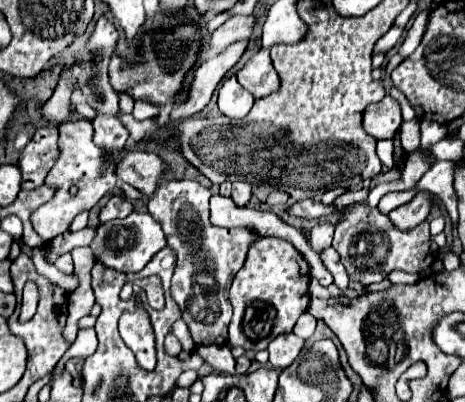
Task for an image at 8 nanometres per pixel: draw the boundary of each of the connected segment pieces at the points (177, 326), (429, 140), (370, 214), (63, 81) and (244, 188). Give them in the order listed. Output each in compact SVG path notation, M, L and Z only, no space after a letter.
M180 318L172 325L171 332L178 338L182 345L182 349L192 352L195 348L194 342L190 336L186 323Z
M420 122L420 134L422 134L422 140L420 140L420 148L430 148L434 146L440 138L446 136L446 126L438 124L438 122Z
M358 204L350 212L342 214L340 224L336 226L334 232L332 248L340 254L340 260L348 270L350 280L360 282L364 286L386 280L392 270L404 270L416 274L418 270L430 268L434 260L430 254L428 222L422 222L408 232L402 232L394 228L390 218L380 214L378 208L366 208L364 204Z
M64 66L64 70L60 72L60 80L54 88L54 94L42 106L42 120L48 122L50 126L60 126L72 114L72 102L70 102L70 96L74 90L72 80L74 80L72 66Z
M234 182L232 184L232 200L236 202L236 206L246 206L250 202L250 184L248 182Z

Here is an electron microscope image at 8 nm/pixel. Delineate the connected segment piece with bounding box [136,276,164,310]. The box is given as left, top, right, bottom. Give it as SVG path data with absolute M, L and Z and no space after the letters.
M156 276L144 278L144 280L138 280L136 284L138 284L140 288L144 288L146 298L148 298L148 304L150 304L154 310L160 310L160 308L164 306L164 292L162 292L160 278L156 278Z

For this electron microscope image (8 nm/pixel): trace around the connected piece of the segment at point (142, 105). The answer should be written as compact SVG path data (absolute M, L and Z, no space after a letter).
M134 100L132 116L134 116L136 120L144 120L144 118L158 116L158 106L152 106L152 104L146 102L146 100Z

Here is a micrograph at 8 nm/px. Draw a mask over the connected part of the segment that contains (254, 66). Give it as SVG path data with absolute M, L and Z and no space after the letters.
M268 50L256 52L236 76L254 98L264 98L280 88L280 76L272 66Z

